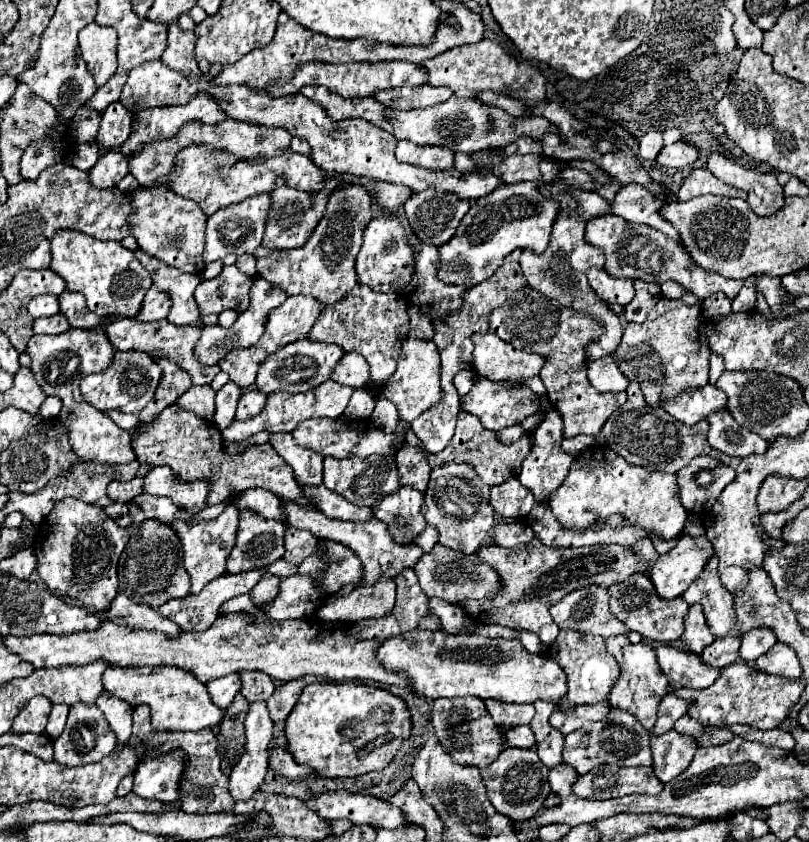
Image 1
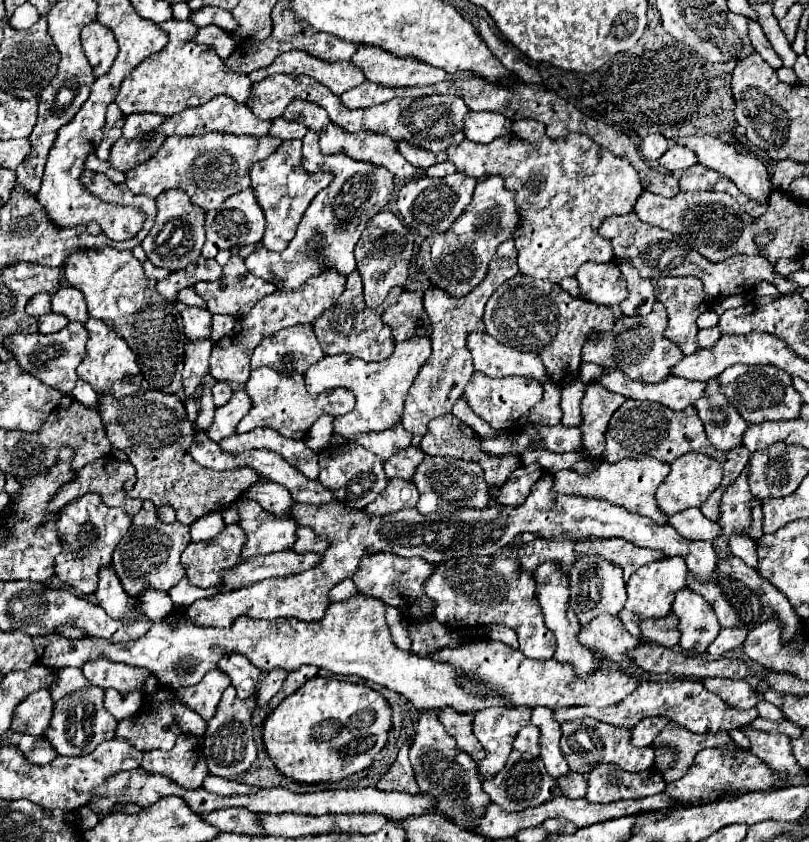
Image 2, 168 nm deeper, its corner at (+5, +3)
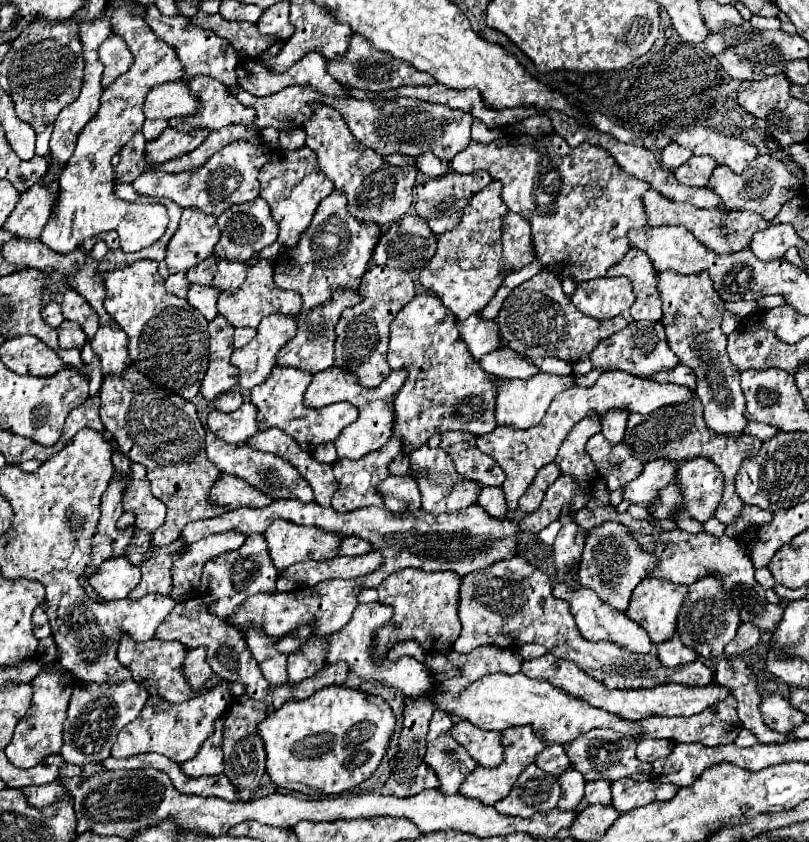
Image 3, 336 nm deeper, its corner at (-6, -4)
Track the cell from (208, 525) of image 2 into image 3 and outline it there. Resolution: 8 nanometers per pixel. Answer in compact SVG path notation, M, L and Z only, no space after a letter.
M224 533L224 535L208 535L188 545L184 555L180 555L172 565L174 589L170 597L176 599L176 603L180 603L184 599L190 599L192 595L198 595L200 575L206 561L220 553L236 551L238 547L244 545L244 541L246 541L246 535L242 533Z

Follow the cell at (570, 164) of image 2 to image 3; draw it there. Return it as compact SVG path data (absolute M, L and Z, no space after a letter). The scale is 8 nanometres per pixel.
M548 133L540 137L504 135L486 145L472 141L464 151L460 151L450 161L450 165L456 173L472 173L484 169L494 179L502 181L504 203L508 205L508 209L510 211L522 209L520 215L530 217L528 221L532 225L532 241L538 253L538 261L544 265L544 269L554 271L562 279L572 275L578 283L582 283L596 277L604 277L608 267L612 267L612 263L618 263L628 253L630 249L628 231L632 227L646 225L642 195L644 191L650 189L650 185L622 171L606 149L590 143L572 149L556 133Z

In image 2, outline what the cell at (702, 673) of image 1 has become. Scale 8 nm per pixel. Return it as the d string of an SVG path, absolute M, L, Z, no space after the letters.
M697 678L705 688L709 688L713 694L721 696L729 706L735 708L751 708L757 704L755 690L745 680L729 680L729 678Z

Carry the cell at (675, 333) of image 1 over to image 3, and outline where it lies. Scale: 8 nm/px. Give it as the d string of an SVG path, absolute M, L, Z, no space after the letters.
M632 321L624 331L600 341L596 349L590 353L590 361L594 367L604 367L604 369L620 369L630 375L638 377L648 377L660 369L672 369L680 363L680 359L672 353L672 349L666 343L664 335L664 325L660 321L644 321L636 323Z

